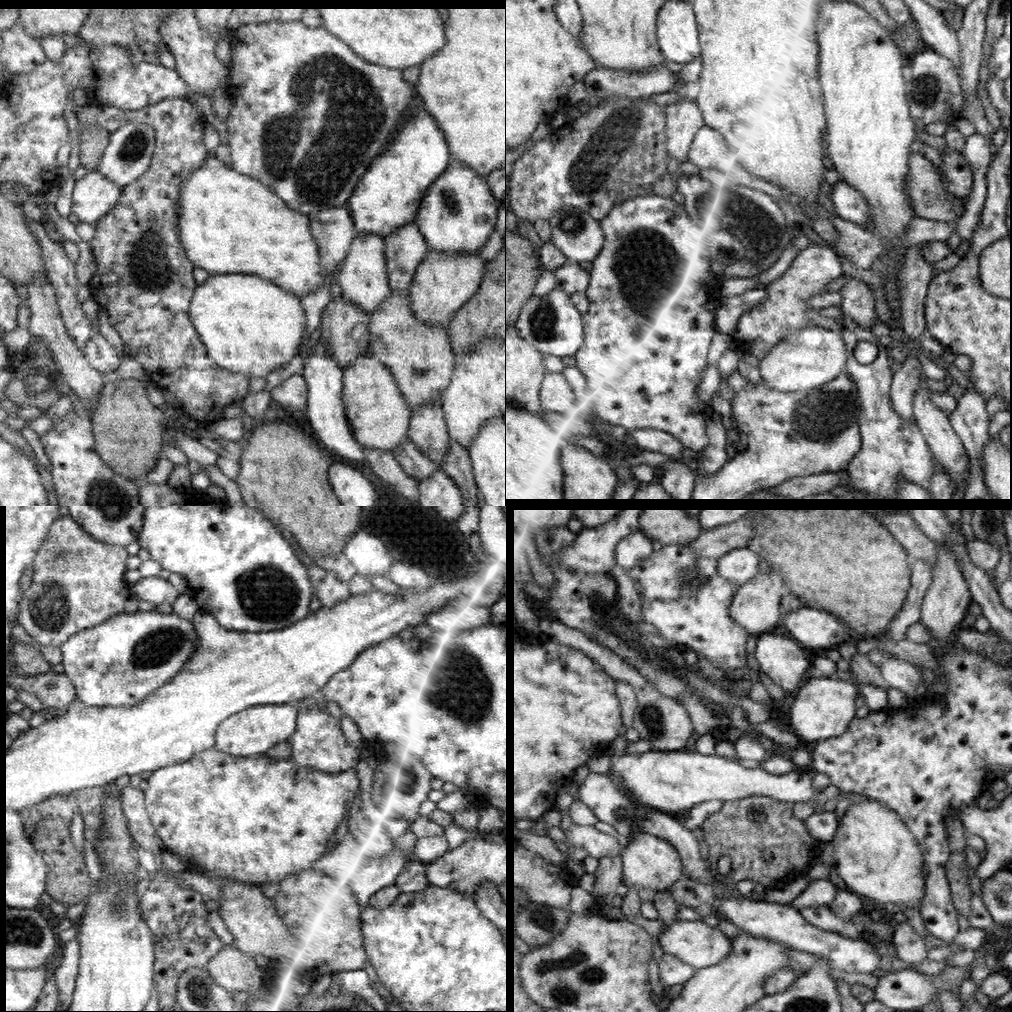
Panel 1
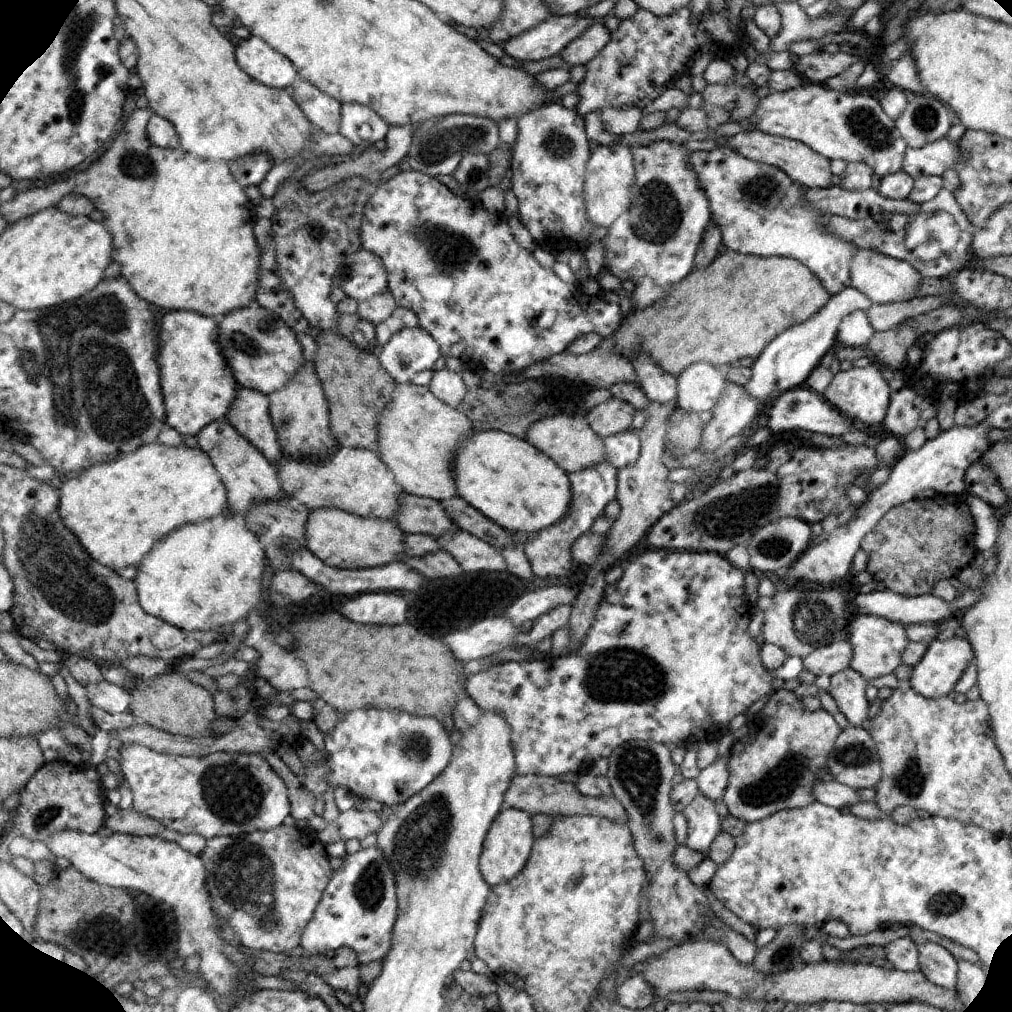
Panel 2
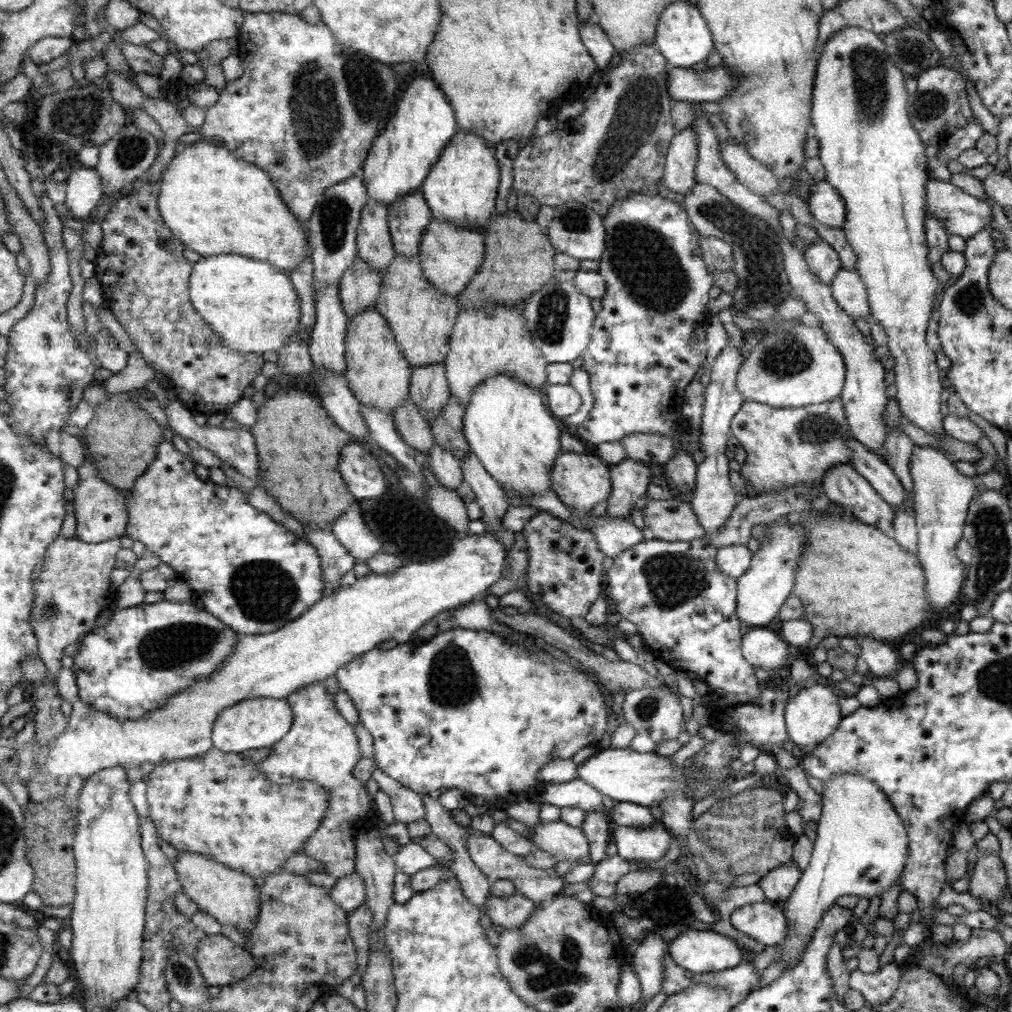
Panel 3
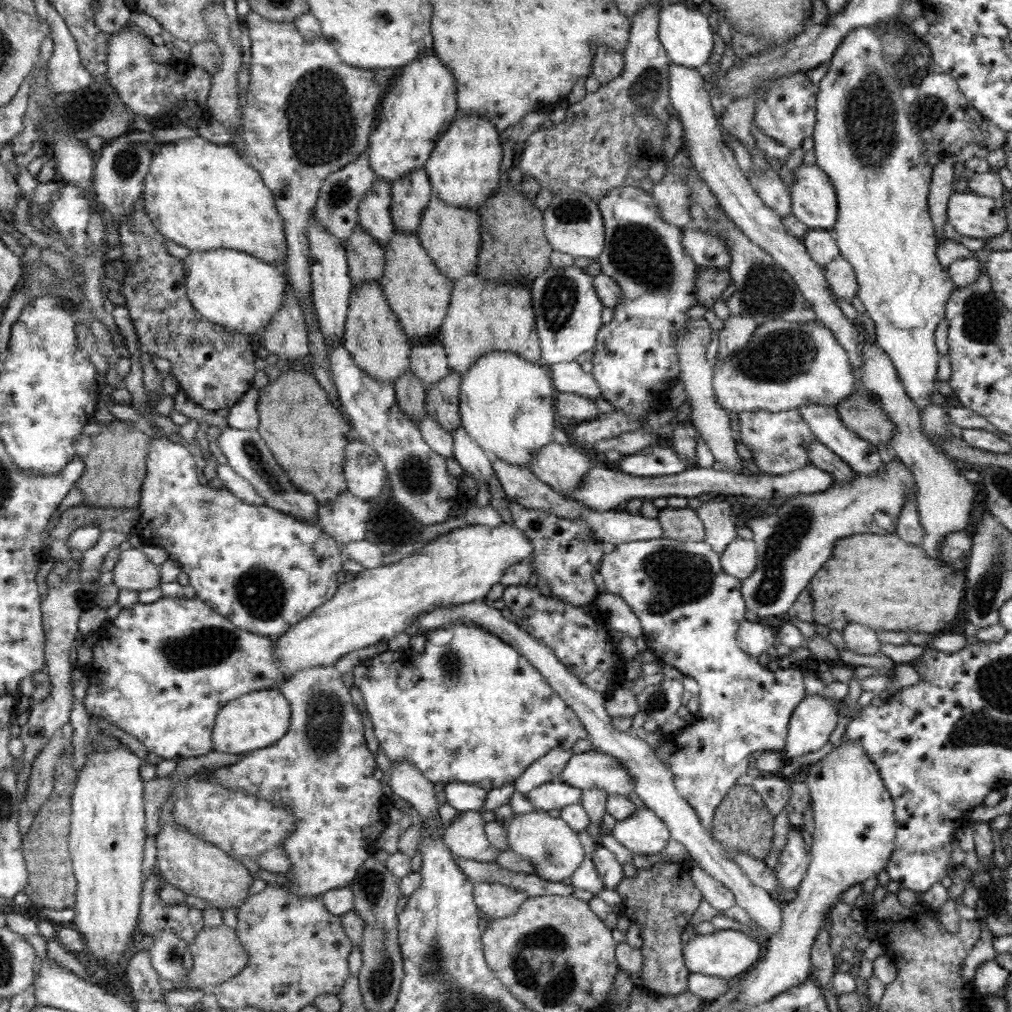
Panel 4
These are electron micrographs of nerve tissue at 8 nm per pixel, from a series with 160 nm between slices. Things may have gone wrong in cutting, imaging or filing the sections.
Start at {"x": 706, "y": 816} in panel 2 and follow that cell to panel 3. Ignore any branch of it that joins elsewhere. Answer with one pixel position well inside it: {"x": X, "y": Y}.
{"x": 350, "y": 893}

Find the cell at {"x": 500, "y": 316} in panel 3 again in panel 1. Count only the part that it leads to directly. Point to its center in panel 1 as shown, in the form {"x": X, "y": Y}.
{"x": 495, "y": 380}

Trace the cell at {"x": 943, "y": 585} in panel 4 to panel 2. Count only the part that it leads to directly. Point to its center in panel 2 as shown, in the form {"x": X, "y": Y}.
{"x": 733, "y": 307}

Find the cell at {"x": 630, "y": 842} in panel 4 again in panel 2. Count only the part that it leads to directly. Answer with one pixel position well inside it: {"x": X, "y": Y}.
{"x": 879, "y": 646}

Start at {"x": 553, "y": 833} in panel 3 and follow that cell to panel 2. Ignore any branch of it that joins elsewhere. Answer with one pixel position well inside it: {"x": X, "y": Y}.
{"x": 829, "y": 660}

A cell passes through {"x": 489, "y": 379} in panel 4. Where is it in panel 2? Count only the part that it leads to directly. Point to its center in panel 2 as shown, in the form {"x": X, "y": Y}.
{"x": 505, "y": 478}

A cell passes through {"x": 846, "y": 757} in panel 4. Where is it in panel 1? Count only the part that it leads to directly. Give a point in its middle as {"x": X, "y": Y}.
{"x": 876, "y": 855}

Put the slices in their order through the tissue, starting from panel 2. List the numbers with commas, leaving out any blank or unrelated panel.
2, 1, 3, 4

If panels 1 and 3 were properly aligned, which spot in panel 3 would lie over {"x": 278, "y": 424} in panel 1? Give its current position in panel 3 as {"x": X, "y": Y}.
{"x": 282, "y": 412}

